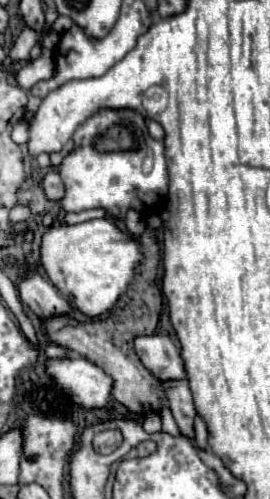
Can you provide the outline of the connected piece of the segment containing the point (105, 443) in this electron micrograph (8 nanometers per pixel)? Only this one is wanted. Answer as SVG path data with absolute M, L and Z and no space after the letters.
M105 431L93 439L93 447L97 449L97 453L113 453L119 445L121 445L119 431Z

